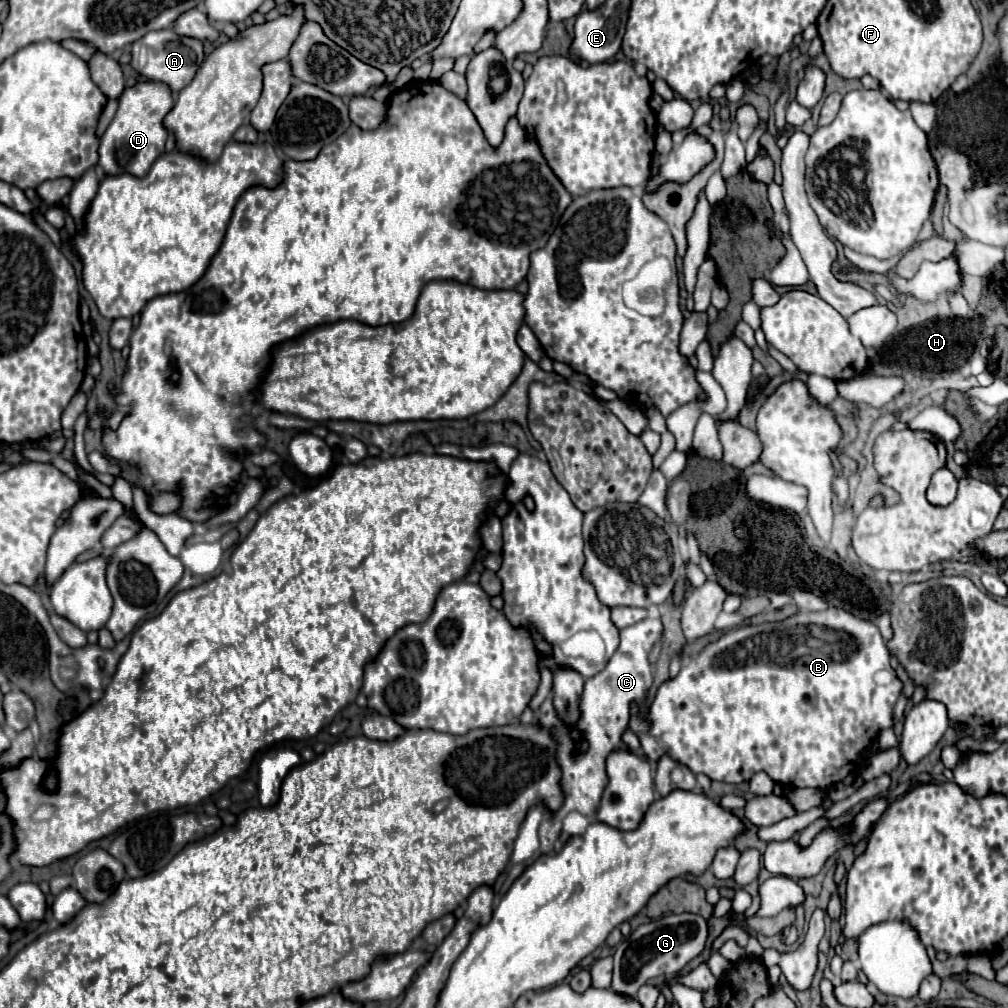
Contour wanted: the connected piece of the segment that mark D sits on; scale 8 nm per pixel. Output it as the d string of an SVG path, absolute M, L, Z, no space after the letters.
M138 82L132 88L126 88L118 112L110 126L106 128L100 148L98 148L98 164L106 176L116 176L116 174L132 174L132 176L146 176L152 162L162 154L164 142L166 142L166 128L162 126L164 116L170 112L174 106L174 100L170 96L170 88L162 82Z

